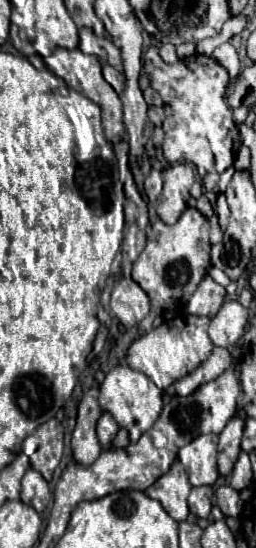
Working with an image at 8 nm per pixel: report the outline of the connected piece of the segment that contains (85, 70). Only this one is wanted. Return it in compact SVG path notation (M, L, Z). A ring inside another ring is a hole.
M55 49L49 57L43 59L45 65L49 67L49 71L53 71L57 77L61 77L71 89L79 89L85 97L89 97L91 101L95 101L101 107L103 113L103 129L105 129L105 137L111 143L119 143L125 137L125 125L123 125L123 105L117 97L117 93L113 91L113 87L103 79L101 73L101 63L95 55L87 55L81 53L81 49Z

